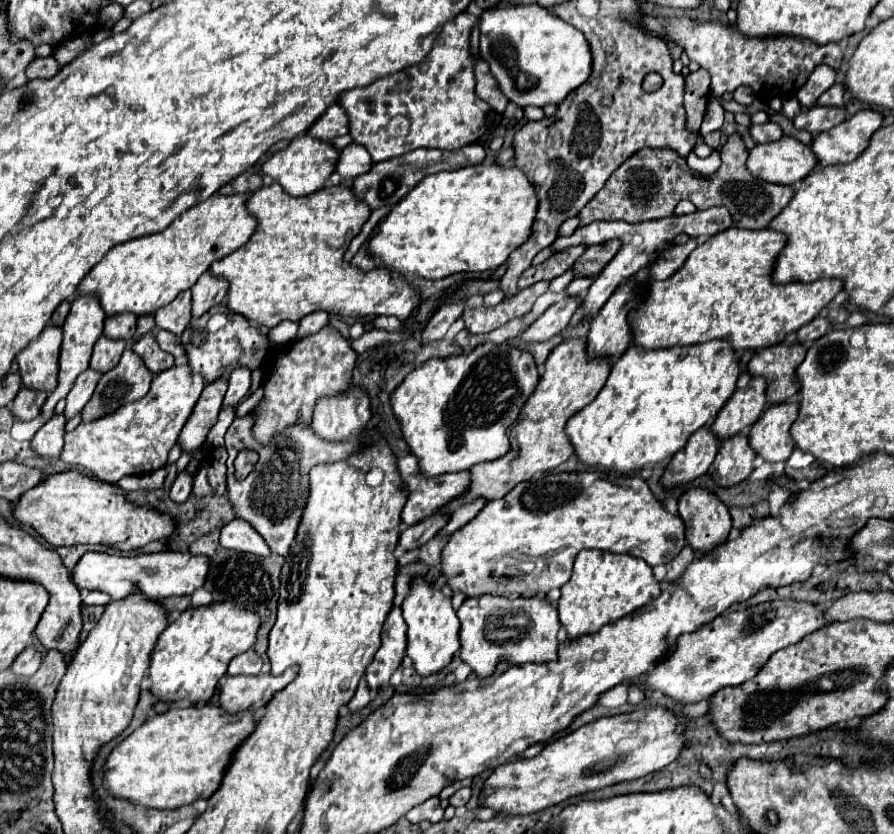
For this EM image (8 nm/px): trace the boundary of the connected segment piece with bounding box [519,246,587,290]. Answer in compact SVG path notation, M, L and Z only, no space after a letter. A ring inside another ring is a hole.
M571 246L567 250L561 250L561 252L555 252L547 262L539 264L539 266L529 266L521 278L519 278L519 290L535 284L535 282L541 282L541 280L553 280L557 276L561 276L563 272L567 272L575 260L585 252L587 246Z

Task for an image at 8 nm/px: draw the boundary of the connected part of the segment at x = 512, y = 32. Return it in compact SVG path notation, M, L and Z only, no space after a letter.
M509 4L485 10L479 18L481 58L489 64L503 94L517 106L547 106L563 102L591 76L591 50L583 32L549 14L539 4Z

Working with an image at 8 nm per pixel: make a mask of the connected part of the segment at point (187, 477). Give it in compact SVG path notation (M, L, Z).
M183 470L183 472L179 472L179 474L177 474L175 482L171 484L169 496L171 496L171 500L173 500L173 502L181 504L181 502L185 502L185 500L187 500L187 496L191 494L191 488L193 488L193 476L191 476L191 472Z

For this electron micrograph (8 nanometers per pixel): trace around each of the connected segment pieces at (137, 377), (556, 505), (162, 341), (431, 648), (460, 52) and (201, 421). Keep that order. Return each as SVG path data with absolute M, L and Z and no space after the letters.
M127 348L121 362L101 376L93 398L83 408L83 420L111 414L121 404L143 398L149 392L151 380L153 376L147 366L143 366L143 360L131 348Z
M587 470L585 472L563 472L563 474L547 472L547 474L541 474L541 476L535 476L531 482L519 484L517 488L513 488L507 496L503 496L499 500L489 500L485 504L485 508L469 524L465 524L461 530L451 534L447 546L443 548L441 564L443 564L443 576L447 576L447 586L453 592L455 590L465 592L465 596L483 596L483 594L499 594L499 596L519 594L519 596L523 596L527 590L533 590L537 596L545 596L551 588L561 588L569 580L571 568L573 568L573 560L583 548L585 550L599 548L599 550L607 550L607 552L615 552L615 554L629 554L629 556L635 556L635 558L643 558L649 566L657 566L657 564L671 562L681 552L683 546L685 546L685 524L683 524L683 520L679 516L675 516L675 514L669 514L663 508L663 504L651 494L649 486L639 476L621 476L621 482L613 484L613 482L605 480L595 470L589 470L589 472Z
M159 330L157 332L157 342L159 342L161 350L165 350L165 352L169 352L169 354L175 356L177 364L185 364L187 362L187 354L183 350L183 344L179 342L179 338L175 334L165 332L165 330Z
M417 576L411 580L409 592L401 604L403 618L407 622L407 656L413 660L415 670L421 676L429 676L445 668L453 654L461 648L459 642L459 618L451 606L451 598L437 590L431 582Z
M469 12L457 14L443 26L425 62L341 94L339 102L349 114L349 134L353 142L367 148L373 162L383 162L415 148L459 150L485 136L489 128L487 114L493 108L475 94L475 58L469 46L475 22L477 16Z
M217 378L215 382L205 384L199 402L195 404L195 410L191 418L187 420L187 426L183 428L183 434L179 436L179 444L183 446L183 452L193 452L199 446L205 444L209 430L217 422L223 396L227 392L227 378Z

